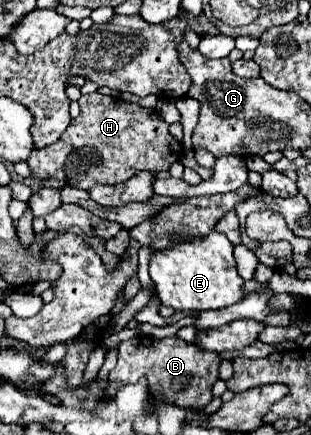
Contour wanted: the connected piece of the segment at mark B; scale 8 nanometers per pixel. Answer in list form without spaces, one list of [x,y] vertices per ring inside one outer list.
[[[167,337],[163,341],[153,341],[145,343],[139,339],[139,343],[121,341],[119,343],[119,353],[117,353],[117,365],[109,373],[109,393],[113,395],[119,385],[131,383],[133,379],[139,377],[149,377],[149,383],[153,389],[163,393],[169,401],[181,407],[189,409],[203,409],[213,401],[213,385],[219,379],[219,365],[221,357],[215,351],[205,351],[197,345],[185,343],[179,337]]]

